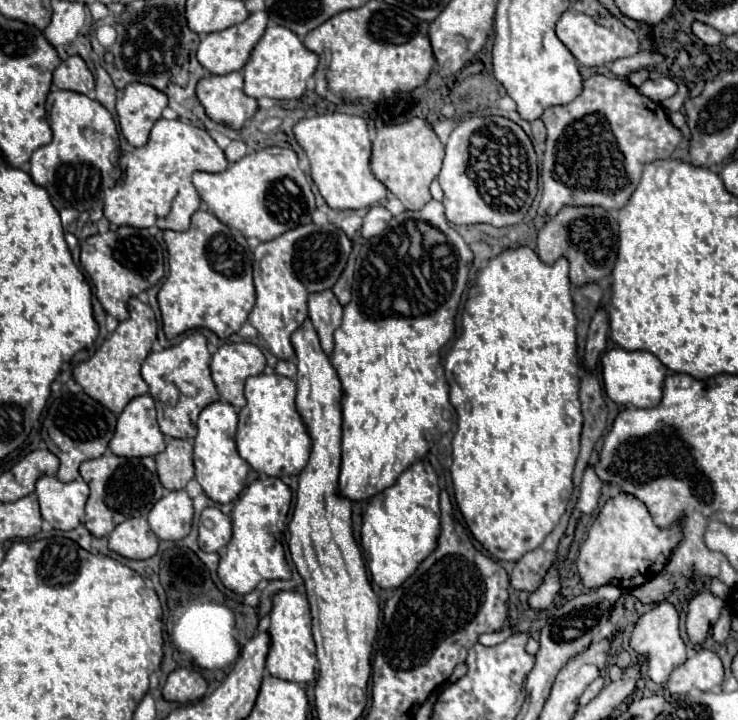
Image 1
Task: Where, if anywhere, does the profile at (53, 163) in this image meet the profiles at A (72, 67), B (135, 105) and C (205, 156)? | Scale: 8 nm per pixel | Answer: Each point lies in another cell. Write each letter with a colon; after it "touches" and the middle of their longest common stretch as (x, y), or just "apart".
A: touches (71, 90)
B: touches (117, 124)
C: touches (107, 188)

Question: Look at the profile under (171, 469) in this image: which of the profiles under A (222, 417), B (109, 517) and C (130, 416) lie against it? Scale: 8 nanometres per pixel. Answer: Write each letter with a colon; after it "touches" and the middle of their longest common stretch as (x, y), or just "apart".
A: touches (192, 458)
B: touches (157, 475)
C: touches (164, 448)

